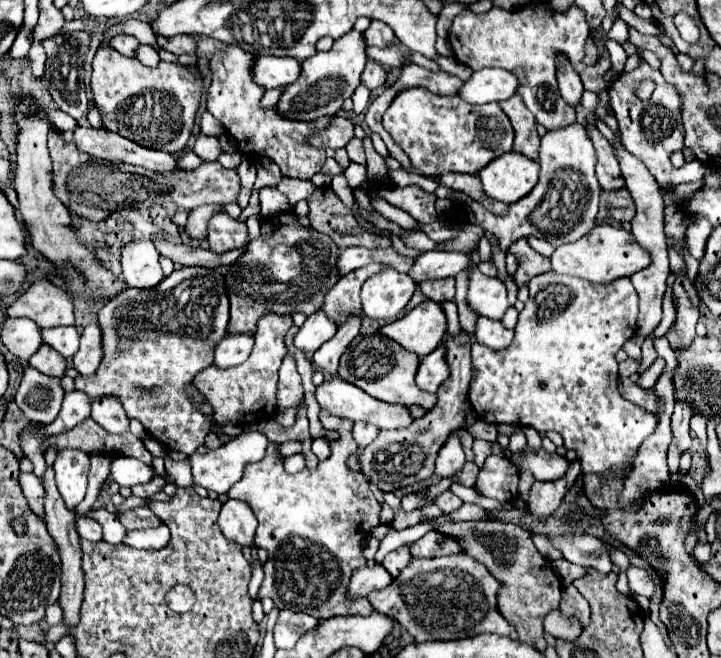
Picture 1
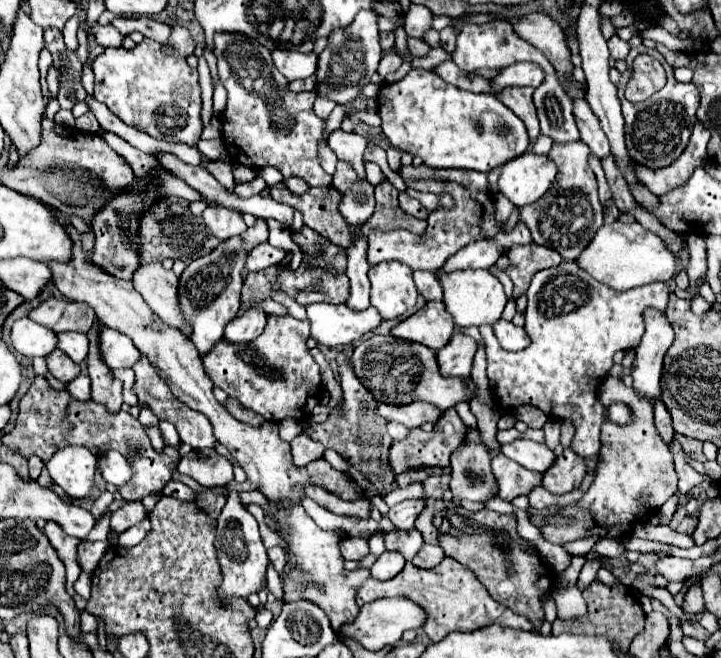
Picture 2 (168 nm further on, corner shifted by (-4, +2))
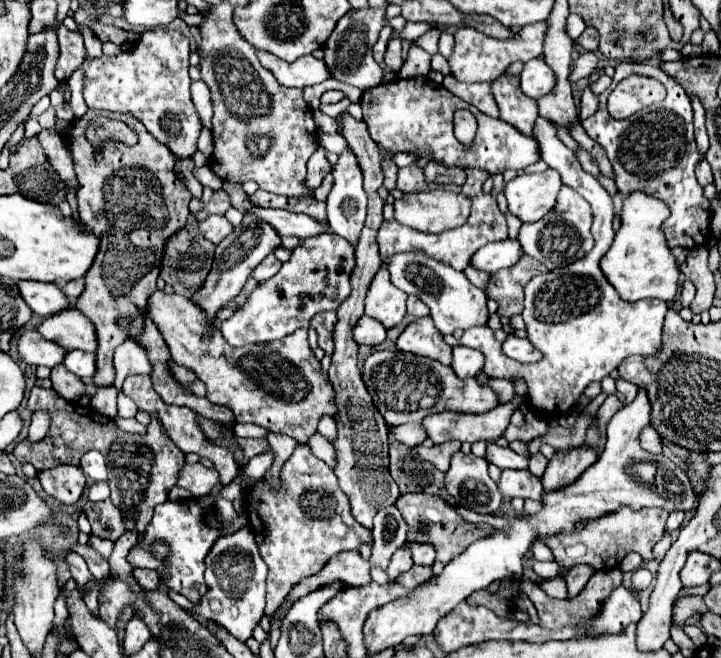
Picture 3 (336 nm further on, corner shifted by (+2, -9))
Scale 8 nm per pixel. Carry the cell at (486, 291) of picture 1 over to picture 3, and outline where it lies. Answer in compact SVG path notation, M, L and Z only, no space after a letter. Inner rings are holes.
M408 251L408 253L396 253L390 261L388 267L390 271L390 279L392 283L406 291L408 295L416 295L420 297L428 307L430 307L430 317L434 319L434 325L440 329L442 335L454 333L456 329L468 329L468 327L476 327L476 325L486 325L488 323L488 309L486 309L486 295L482 289L474 287L464 275L462 271L456 271L452 267L448 267L446 263L434 261L428 255L424 255L422 251ZM416 263L420 265L420 277L418 281L410 281L408 279L408 265Z

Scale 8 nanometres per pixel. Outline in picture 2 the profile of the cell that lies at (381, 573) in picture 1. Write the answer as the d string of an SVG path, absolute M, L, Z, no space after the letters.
M384 552L372 566L372 578L374 580L390 580L398 572L402 572L404 564L406 564L406 560L398 552Z

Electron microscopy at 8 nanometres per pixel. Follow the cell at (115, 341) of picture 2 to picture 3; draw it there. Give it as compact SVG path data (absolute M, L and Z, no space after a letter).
M126 339L114 353L114 367L116 367L116 387L120 389L128 375L150 373L152 365L148 361L146 349L138 345L134 339Z

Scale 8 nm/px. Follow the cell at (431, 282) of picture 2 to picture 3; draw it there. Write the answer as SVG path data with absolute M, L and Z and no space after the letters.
M410 295L410 297L408 297L408 313L414 315L414 317L424 317L424 315L428 315L430 311L428 311L428 307L426 307L416 295Z

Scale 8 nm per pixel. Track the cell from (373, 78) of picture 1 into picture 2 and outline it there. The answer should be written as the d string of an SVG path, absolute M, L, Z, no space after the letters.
M388 52L388 54L384 54L384 58L380 60L378 74L380 74L382 78L386 78L388 74L396 72L396 70L400 68L400 64L402 64L402 58L400 58L396 52Z

